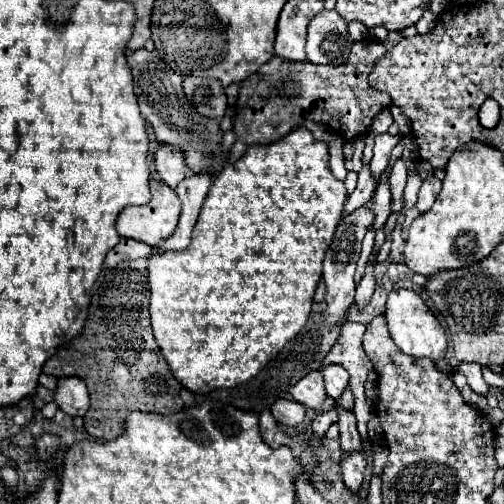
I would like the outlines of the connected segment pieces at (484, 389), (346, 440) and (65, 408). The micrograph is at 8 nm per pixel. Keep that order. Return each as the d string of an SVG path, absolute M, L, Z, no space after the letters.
M462 362L458 366L458 370L465 375L467 383L474 392L487 396L490 386L488 386L483 378L481 365Z
M337 405L337 411L339 411L339 443L341 443L341 453L347 455L347 453L353 453L357 449L361 449L361 437L359 437L359 431L357 431L357 423L355 423L355 413L351 411L345 411Z
M75 377L59 379L55 391L55 403L61 407L63 413L71 417L83 417L85 411L89 409L89 395L83 379Z

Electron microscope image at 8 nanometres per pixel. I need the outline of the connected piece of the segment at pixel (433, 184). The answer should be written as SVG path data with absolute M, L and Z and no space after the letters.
M431 175L423 181L423 185L419 189L419 199L417 199L417 209L421 215L423 215L423 211L429 211L429 207L435 203L439 191L441 191L441 181L435 175Z

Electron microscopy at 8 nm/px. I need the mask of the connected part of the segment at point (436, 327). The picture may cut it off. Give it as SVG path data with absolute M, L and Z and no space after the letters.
M411 289L391 291L389 299L387 299L385 317L387 317L387 323L389 323L391 337L403 353L413 355L413 357L429 357L433 361L445 357L445 353L447 353L445 331L443 331L441 323L437 321L437 317L427 307L427 303L415 291L411 291Z

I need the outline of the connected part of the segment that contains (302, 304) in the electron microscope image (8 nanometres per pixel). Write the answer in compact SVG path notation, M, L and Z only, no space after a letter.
M303 127L291 131L277 143L249 147L249 151L239 161L225 165L223 171L215 175L211 189L205 197L203 209L199 213L197 225L193 229L191 245L185 251L165 251L165 253L153 255L153 257L149 257L149 267L147 267L149 269L149 287L151 287L149 311L151 311L153 333L161 347L161 353L165 355L165 359L169 363L169 369L173 371L175 379L185 389L189 389L191 393L209 393L213 389L237 387L239 383L245 383L253 375L257 375L257 371L261 371L261 367L265 367L265 363L269 363L269 359L273 359L273 355L277 355L277 351L281 351L281 347L285 347L285 343L289 343L289 339L293 339L293 335L297 335L297 331L301 331L301 327L305 325L305 321L311 313L313 293L315 293L317 283L321 281L323 257L325 257L327 247L331 245L335 229L341 221L345 199L347 199L345 183L335 179L329 169L327 143L317 141Z

